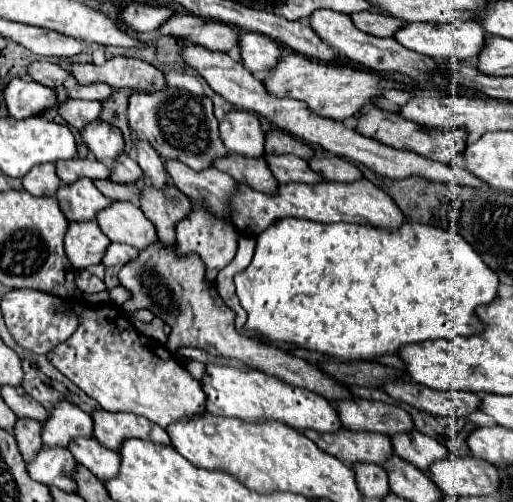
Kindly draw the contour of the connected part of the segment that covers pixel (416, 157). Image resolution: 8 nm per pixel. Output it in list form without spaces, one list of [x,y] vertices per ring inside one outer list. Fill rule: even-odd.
[[[190,44],[190,46],[182,46],[180,56],[182,56],[186,66],[196,70],[208,82],[208,86],[214,92],[218,92],[222,98],[232,102],[236,108],[260,114],[260,116],[268,118],[270,122],[274,122],[280,130],[284,130],[284,132],[288,132],[292,136],[298,136],[308,144],[316,144],[316,146],[324,148],[330,154],[342,156],[342,158],[352,160],[352,162],[360,162],[360,164],[368,166],[370,170],[374,170],[380,176],[386,176],[390,180],[402,180],[402,178],[410,178],[410,176],[420,176],[420,178],[426,178],[430,182],[448,182],[448,184],[458,184],[458,186],[468,186],[468,188],[478,188],[478,190],[484,190],[484,192],[492,192],[492,188],[488,184],[484,184],[480,178],[472,176],[466,170],[458,170],[458,168],[454,168],[450,164],[444,164],[444,162],[428,160],[428,158],[424,158],[420,154],[414,154],[414,152],[406,152],[406,150],[396,150],[396,148],[384,146],[382,142],[376,142],[374,138],[366,138],[366,136],[362,136],[362,134],[358,134],[354,130],[344,128],[342,122],[334,122],[330,118],[316,116],[314,112],[308,110],[306,104],[300,104],[298,100],[274,98],[274,96],[266,94],[266,90],[260,84],[260,80],[256,80],[240,62],[232,60],[224,52],[212,52],[212,50],[206,50],[202,46]]]

